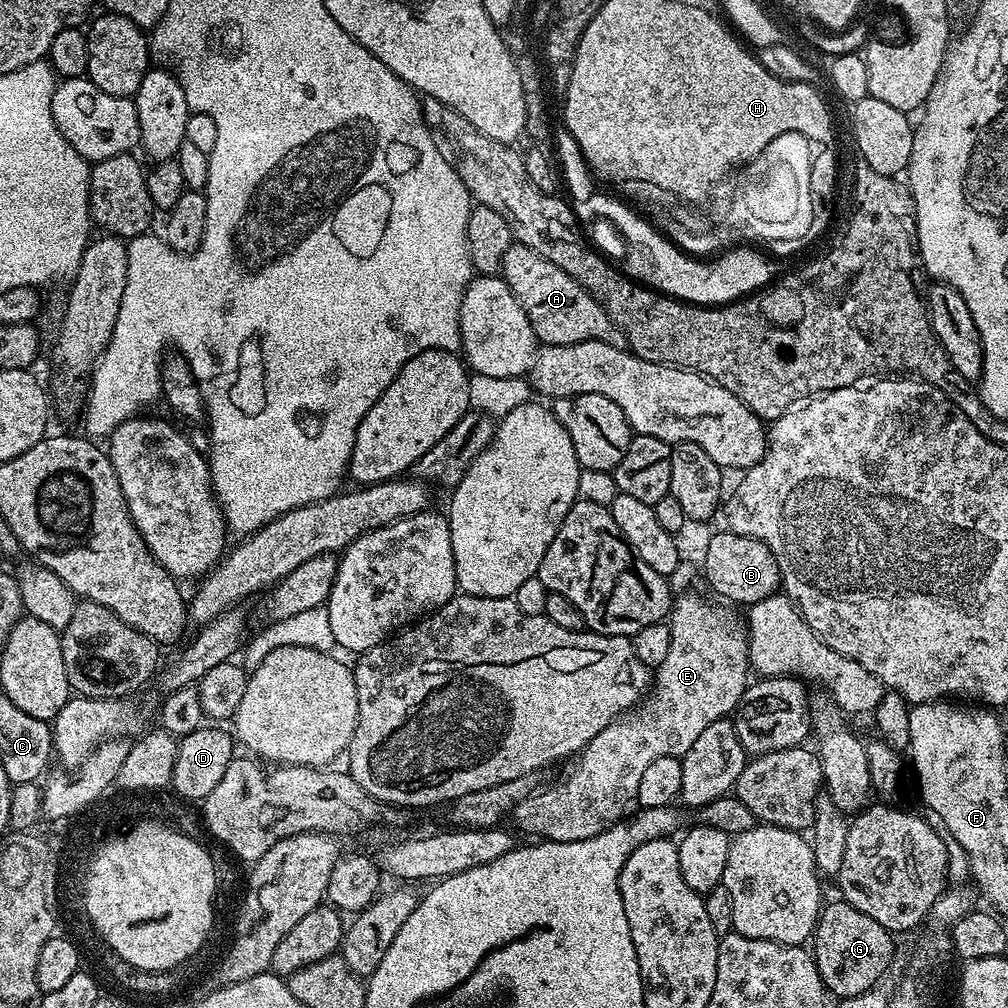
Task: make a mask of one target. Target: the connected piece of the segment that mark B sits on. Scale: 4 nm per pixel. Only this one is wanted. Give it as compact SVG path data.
M731 530L723 531L714 533L704 548L704 576L709 586L721 596L719 599L751 606L776 594L781 583L774 554L770 554L770 550L760 540Z

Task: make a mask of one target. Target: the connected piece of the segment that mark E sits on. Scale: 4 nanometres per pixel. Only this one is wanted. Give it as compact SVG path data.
M680 596L675 597L670 613L670 623L668 629L672 635L670 642L670 650L666 653L666 659L654 669L654 679L650 684L650 691L641 699L635 708L624 713L623 716L613 720L610 726L606 726L606 730L602 730L598 734L594 734L591 742L583 748L575 757L572 769L565 776L557 778L553 784L545 783L543 787L526 797L522 802L518 802L518 806L514 810L516 816L516 824L520 828L532 828L533 837L543 838L544 840L557 840L558 842L582 842L586 838L594 838L598 834L602 834L613 824L617 823L629 811L628 803L631 805L636 798L638 790L638 781L642 779L642 774L646 770L646 766L650 766L650 762L654 762L654 758L666 758L667 756L682 757L686 754L686 750L690 750L690 746L694 746L694 741L698 738L698 734L702 734L702 730L706 730L706 726L710 726L710 722L718 722L719 720L731 717L736 711L738 702L742 698L745 688L750 683L750 667L748 663L748 633L745 625L732 612L727 612L719 603L711 604L708 600L703 600L700 596Z

